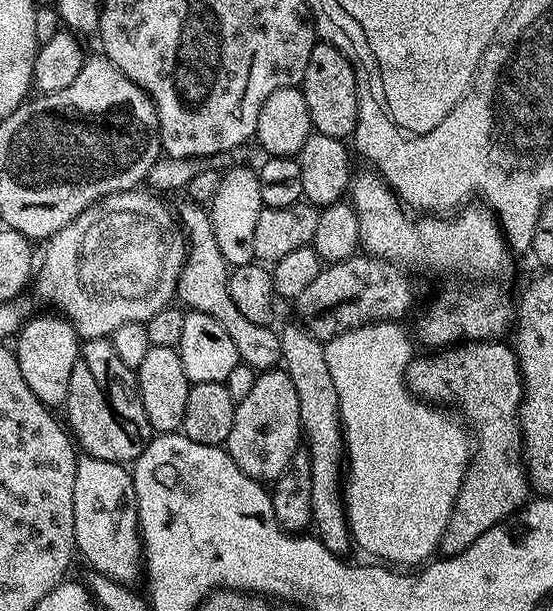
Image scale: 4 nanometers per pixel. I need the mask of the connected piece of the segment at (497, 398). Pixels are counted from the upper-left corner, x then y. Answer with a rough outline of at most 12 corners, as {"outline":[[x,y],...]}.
{"outline":[[490,339],[407,366],[477,446],[443,534],[447,557],[529,499],[519,358]]}

